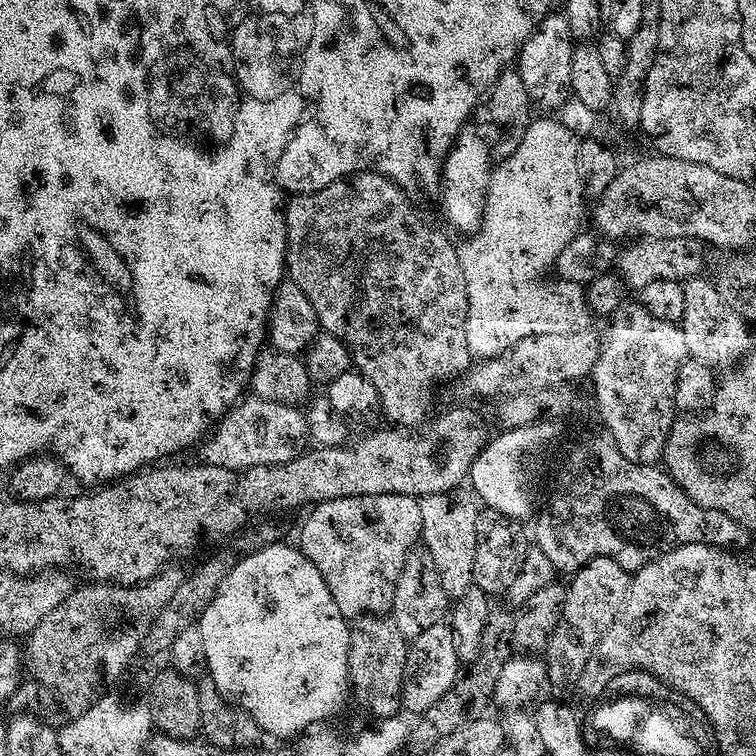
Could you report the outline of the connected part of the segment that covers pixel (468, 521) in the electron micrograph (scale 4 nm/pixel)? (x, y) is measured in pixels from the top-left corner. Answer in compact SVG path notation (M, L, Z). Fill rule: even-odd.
M443 492L419 497L422 510L422 530L420 531L422 544L430 550L430 558L438 570L442 590L446 590L450 598L466 594L466 590L473 587L476 523L481 518L481 513L476 512L477 501L471 495L468 495L469 497L456 495L460 494Z

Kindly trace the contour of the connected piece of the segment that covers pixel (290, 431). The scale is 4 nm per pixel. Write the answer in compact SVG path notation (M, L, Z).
M263 398L248 399L241 399L233 404L231 408L227 409L224 415L212 425L207 435L203 437L202 443L199 445L199 448L201 447L199 459L203 463L222 466L226 470L241 472L254 466L285 464L300 455L305 447L304 442L306 443L309 439L305 413L299 407L290 404L279 404L276 400L266 400Z

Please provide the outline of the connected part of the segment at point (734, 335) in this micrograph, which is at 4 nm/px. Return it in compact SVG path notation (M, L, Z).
M693 278L684 284L684 293L686 310L679 325L686 338L689 357L713 370L724 370L743 360L754 342L754 336L748 333L749 325L746 321L734 314L734 310L730 310L726 302L722 302L715 284L704 278Z

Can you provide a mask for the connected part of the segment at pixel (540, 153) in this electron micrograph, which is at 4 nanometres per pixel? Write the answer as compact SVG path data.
M533 119L529 123L526 134L522 134L522 142L518 142L518 150L514 150L514 154L503 157L493 167L492 175L488 177L488 193L484 199L484 213L480 219L480 227L465 239L468 241L464 245L461 243L458 248L462 274L466 278L466 294L468 295L468 321L464 324L464 329L466 330L466 338L468 339L468 349L472 351L473 357L480 360L489 360L492 356L501 356L507 348L513 348L519 340L525 340L538 334L570 334L571 332L579 332L587 325L584 323L590 320L586 292L581 285L559 278L540 280L544 276L544 271L547 268L549 271L555 265L558 254L562 254L562 250L566 250L569 242L581 231L580 211L584 208L586 197L584 187L580 181L580 175L578 174L579 145L580 140L578 137L561 124L559 119Z

